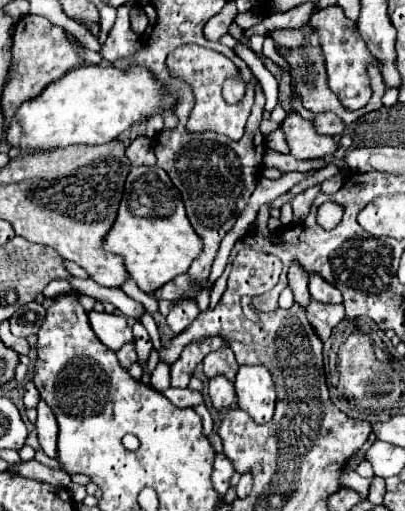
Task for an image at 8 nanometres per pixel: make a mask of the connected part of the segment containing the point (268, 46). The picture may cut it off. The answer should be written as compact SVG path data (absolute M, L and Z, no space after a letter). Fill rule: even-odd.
M266 37L263 43L262 53L272 61L280 65L285 71L290 73L290 68L285 58L280 56L275 49L274 41L271 37Z

